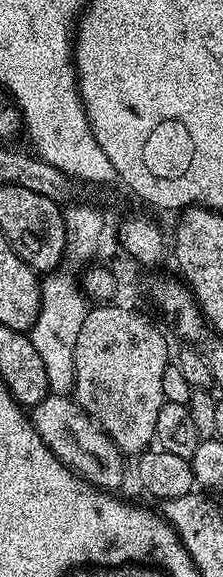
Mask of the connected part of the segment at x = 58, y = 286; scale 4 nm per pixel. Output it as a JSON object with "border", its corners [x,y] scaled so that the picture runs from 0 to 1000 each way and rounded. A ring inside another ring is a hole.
{"border":[[[215,473],[179,492],[179,534],[170,556],[143,562],[139,582],[152,605],[188,619],[206,638],[215,674],[238,685],[323,685],[332,667],[332,598],[350,598],[350,577],[368,556],[386,556],[404,537],[404,520],[377,510],[350,484],[323,477]]]}

